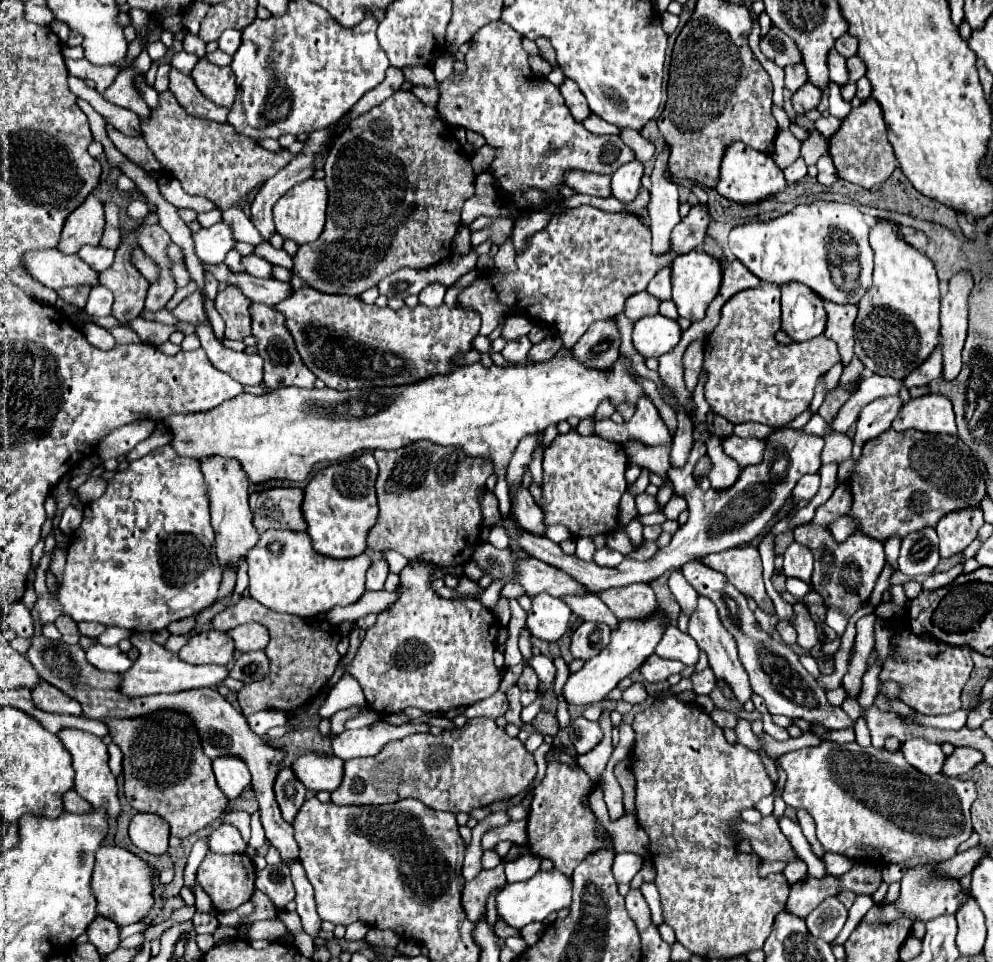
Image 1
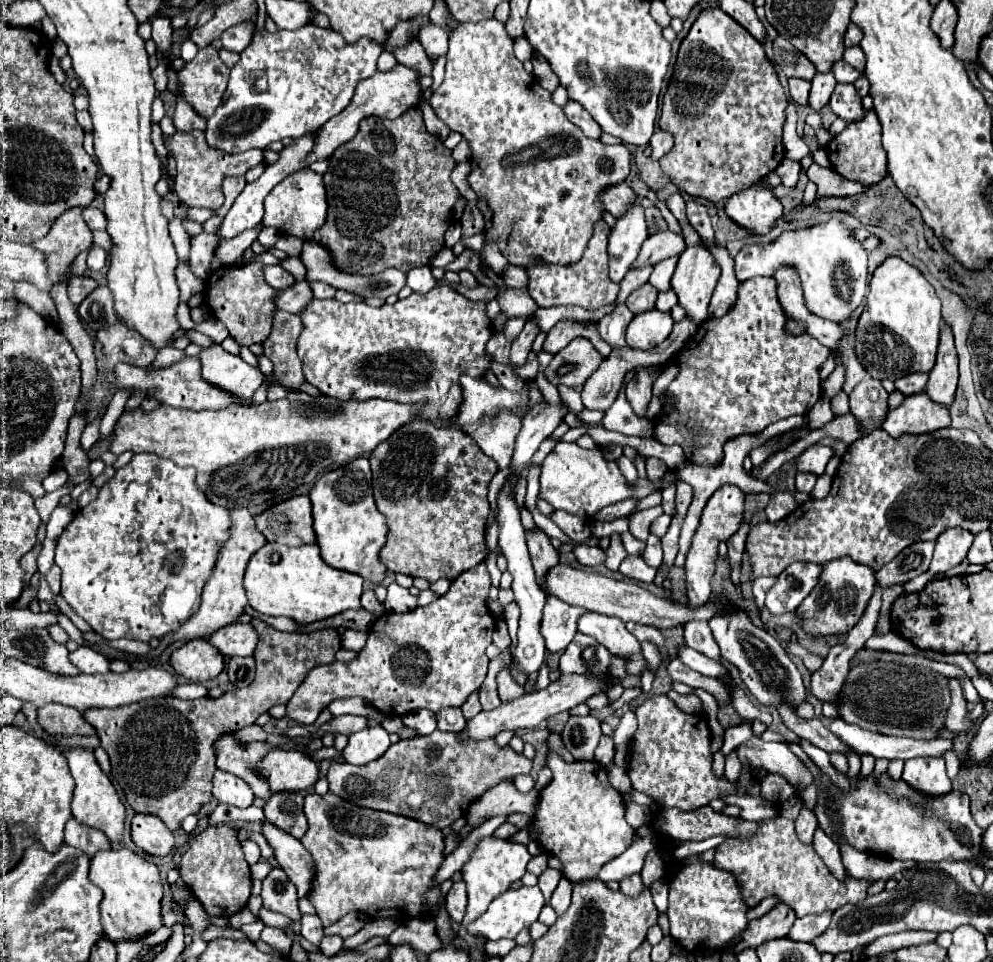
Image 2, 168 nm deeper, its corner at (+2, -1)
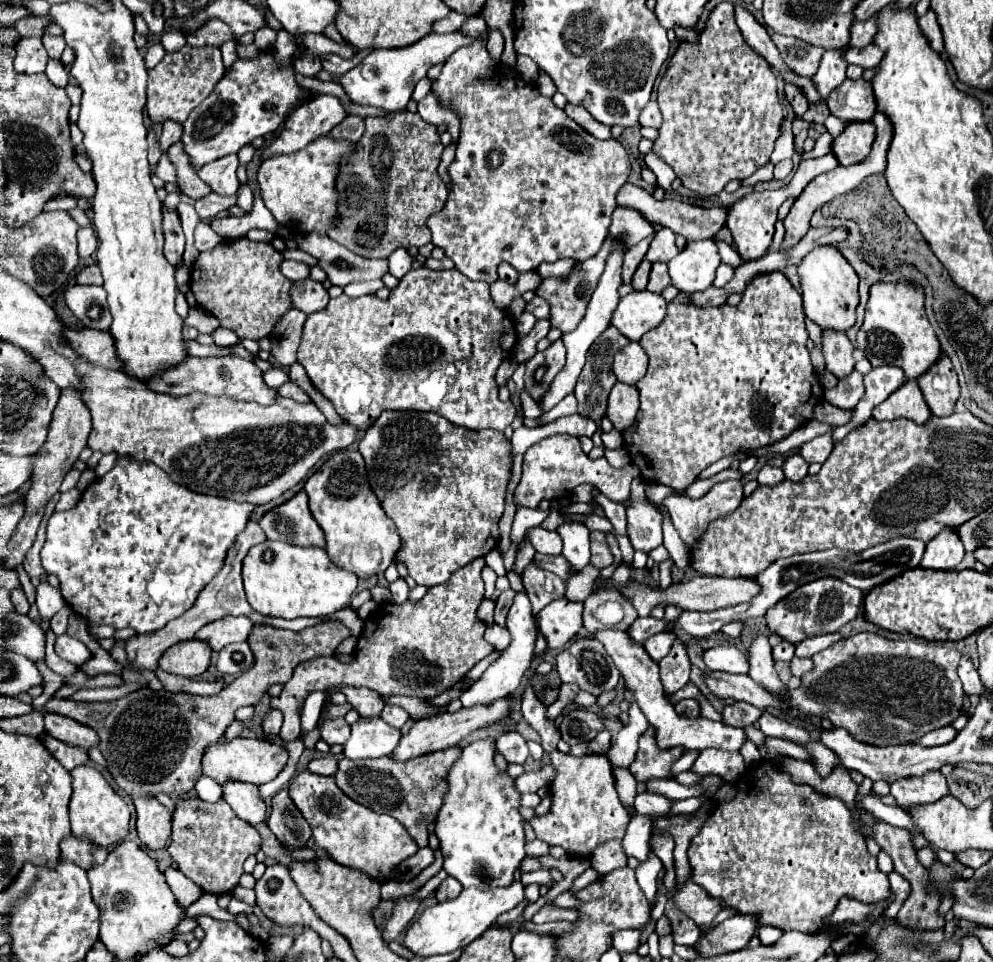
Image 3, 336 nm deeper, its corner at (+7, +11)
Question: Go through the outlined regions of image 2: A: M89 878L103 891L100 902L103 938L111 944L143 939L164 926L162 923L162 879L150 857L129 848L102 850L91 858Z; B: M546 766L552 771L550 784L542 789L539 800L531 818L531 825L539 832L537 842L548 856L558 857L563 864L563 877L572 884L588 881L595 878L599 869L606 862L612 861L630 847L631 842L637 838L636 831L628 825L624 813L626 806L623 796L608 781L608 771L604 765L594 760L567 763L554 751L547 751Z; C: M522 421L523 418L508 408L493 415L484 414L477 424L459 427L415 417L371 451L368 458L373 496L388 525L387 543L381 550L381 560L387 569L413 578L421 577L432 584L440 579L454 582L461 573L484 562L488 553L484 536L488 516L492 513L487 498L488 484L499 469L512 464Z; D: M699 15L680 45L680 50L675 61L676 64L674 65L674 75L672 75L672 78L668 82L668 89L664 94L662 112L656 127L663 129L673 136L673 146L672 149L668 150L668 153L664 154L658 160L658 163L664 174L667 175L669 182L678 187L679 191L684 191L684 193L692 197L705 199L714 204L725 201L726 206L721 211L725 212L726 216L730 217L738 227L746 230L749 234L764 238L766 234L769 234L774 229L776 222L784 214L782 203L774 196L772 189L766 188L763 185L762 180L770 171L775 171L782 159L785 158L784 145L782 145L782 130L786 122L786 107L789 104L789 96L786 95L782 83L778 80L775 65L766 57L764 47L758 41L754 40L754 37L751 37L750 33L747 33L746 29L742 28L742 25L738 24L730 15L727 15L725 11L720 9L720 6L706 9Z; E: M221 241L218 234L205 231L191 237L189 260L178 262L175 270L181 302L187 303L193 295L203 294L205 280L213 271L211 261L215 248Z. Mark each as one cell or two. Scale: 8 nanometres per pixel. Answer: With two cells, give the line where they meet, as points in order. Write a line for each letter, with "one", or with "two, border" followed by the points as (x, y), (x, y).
A: one
B: one
C: two, border (458, 428), (463, 430), (499, 468)
D: two, border (761, 181), (740, 189), (726, 201)
E: two, border (189, 260), (190, 269), (204, 280)

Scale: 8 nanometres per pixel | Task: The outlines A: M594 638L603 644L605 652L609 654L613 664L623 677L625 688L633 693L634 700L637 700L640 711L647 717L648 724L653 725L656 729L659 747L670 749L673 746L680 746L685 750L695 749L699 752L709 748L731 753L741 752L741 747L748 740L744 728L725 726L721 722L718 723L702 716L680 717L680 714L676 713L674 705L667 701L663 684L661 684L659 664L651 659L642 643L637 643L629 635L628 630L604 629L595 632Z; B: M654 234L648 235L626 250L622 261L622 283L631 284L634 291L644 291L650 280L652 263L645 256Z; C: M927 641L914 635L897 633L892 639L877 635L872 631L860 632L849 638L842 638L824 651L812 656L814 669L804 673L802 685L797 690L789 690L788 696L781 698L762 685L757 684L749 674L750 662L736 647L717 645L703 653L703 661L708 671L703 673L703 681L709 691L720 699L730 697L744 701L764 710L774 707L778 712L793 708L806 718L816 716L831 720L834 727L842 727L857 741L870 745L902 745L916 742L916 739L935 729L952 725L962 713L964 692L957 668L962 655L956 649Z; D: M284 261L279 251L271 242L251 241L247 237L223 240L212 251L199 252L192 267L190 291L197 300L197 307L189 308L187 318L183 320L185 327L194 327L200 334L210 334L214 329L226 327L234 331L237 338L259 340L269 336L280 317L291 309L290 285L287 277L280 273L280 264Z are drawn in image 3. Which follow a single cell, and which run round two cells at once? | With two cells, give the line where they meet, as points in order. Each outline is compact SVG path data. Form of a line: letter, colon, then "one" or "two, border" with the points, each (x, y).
A: one
B: two, border (644, 258), (636, 266), (630, 282)
C: two, border (709, 670), (729, 672), (748, 673)
D: two, border (198, 306), (210, 312), (220, 326)

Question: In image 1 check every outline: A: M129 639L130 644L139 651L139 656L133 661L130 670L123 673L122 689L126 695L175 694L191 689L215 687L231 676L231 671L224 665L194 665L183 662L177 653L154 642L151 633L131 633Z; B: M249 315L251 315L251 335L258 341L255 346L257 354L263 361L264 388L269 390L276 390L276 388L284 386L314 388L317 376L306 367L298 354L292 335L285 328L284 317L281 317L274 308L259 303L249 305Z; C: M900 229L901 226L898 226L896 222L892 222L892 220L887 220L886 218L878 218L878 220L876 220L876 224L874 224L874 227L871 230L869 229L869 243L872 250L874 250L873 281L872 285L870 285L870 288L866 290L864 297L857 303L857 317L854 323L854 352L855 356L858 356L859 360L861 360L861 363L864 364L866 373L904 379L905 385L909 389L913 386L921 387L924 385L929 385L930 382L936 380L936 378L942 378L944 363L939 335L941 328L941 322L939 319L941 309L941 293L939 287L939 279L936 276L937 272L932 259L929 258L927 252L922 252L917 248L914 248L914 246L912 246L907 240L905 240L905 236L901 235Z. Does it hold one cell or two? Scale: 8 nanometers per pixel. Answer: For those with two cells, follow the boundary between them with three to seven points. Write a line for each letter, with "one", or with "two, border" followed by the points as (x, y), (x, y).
A: one
B: one
C: two, border (939, 343), (922, 361), (904, 379)

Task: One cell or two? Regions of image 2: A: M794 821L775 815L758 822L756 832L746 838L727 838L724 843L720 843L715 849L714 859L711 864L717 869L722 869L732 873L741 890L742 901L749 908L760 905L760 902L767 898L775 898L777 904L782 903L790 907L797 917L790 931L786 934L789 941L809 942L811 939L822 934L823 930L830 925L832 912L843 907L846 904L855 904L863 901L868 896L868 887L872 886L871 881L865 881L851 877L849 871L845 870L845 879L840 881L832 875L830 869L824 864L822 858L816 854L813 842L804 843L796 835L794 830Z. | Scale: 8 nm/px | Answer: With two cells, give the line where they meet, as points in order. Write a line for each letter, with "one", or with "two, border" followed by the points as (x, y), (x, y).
A: two, border (831, 912), (806, 914), (797, 918)

